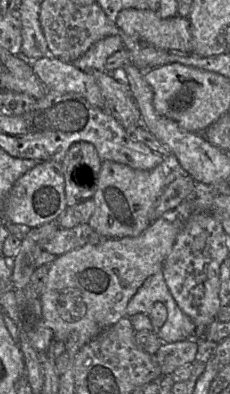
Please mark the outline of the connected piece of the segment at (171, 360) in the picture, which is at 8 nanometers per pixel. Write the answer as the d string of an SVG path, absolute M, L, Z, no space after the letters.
M194 338L172 343L164 342L154 354L161 369L161 376L170 375L186 364L193 364L197 350L198 344Z

